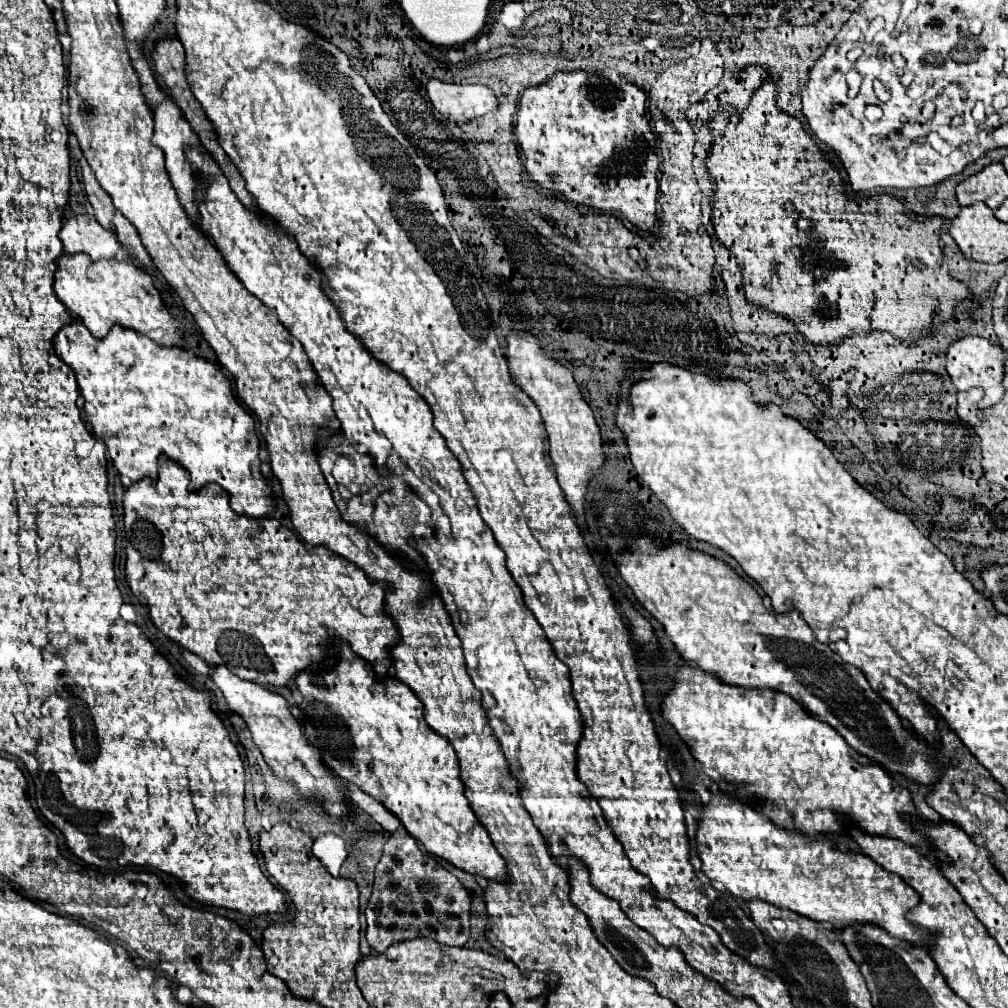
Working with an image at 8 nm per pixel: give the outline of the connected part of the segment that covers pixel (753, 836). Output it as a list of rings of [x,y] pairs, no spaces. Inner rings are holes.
[[[723,798],[701,808],[695,840],[703,874],[711,882],[725,886],[733,896],[743,900],[759,898],[773,906],[789,908],[803,918],[831,922],[835,930],[843,930],[851,924],[871,924],[911,946],[931,946],[931,934],[905,918],[905,914],[921,902],[919,894],[869,856],[861,852],[839,852],[831,846],[829,836],[807,840],[799,832],[773,826],[769,818],[753,810],[753,806]]]

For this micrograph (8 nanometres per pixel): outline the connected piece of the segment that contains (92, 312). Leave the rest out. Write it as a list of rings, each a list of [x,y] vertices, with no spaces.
[[[65,254],[59,260],[59,268],[53,284],[59,300],[77,316],[95,338],[105,338],[107,332],[119,324],[133,328],[149,336],[159,346],[183,346],[185,330],[181,322],[163,304],[159,290],[155,288],[151,276],[131,262],[119,260],[97,260],[85,258],[83,254]]]

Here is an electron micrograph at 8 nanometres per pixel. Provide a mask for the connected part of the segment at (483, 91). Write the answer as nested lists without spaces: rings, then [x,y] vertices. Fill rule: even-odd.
[[[429,80],[425,86],[429,100],[435,102],[435,110],[451,122],[463,124],[469,118],[483,116],[497,108],[497,98],[487,86],[459,86]]]

